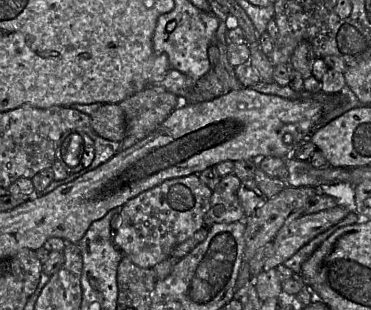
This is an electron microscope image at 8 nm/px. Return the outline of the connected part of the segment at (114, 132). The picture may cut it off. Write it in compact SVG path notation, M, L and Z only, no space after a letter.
M104 103L90 117L92 128L99 136L118 142L126 137L125 114L118 103Z

